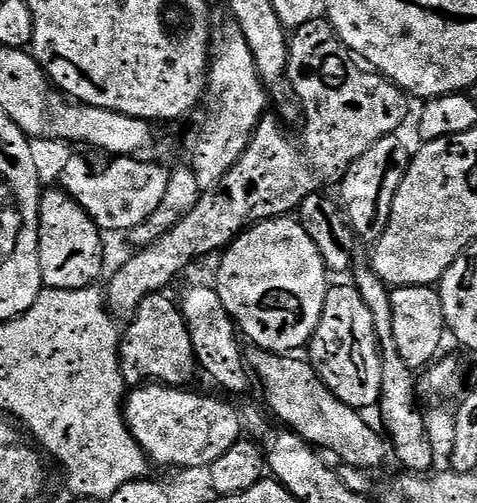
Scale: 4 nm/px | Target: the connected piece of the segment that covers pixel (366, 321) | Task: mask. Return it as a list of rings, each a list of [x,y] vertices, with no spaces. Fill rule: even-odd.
[[[353,283],[338,284],[327,287],[324,310],[320,314],[320,322],[314,331],[314,338],[308,345],[308,360],[319,378],[326,384],[342,403],[350,408],[365,410],[379,403],[382,398],[382,345],[378,342],[376,326],[372,322],[372,310],[364,306],[364,298],[360,298],[360,290]]]

